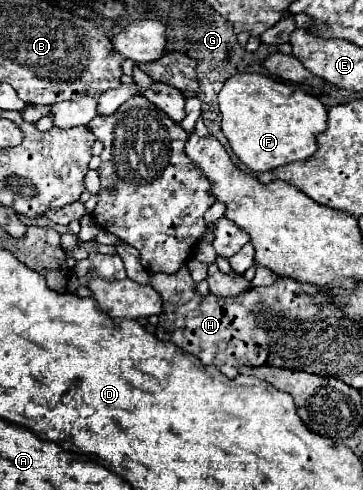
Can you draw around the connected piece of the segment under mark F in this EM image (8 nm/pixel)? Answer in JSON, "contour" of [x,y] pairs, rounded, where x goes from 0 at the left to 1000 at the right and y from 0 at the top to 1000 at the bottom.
{"contour":[[[653,151],[614,171],[598,204],[625,290],[642,314],[697,351],[851,322],[873,306],[868,273],[901,261],[901,224],[879,200],[747,155]]]}

